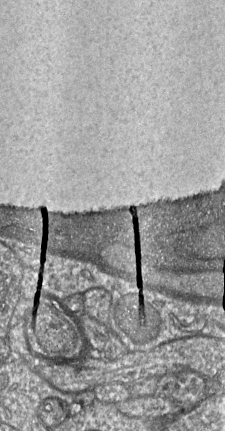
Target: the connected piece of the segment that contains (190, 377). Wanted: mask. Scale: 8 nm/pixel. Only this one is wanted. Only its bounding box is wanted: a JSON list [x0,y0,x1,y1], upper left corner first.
[154,370,205,411]

